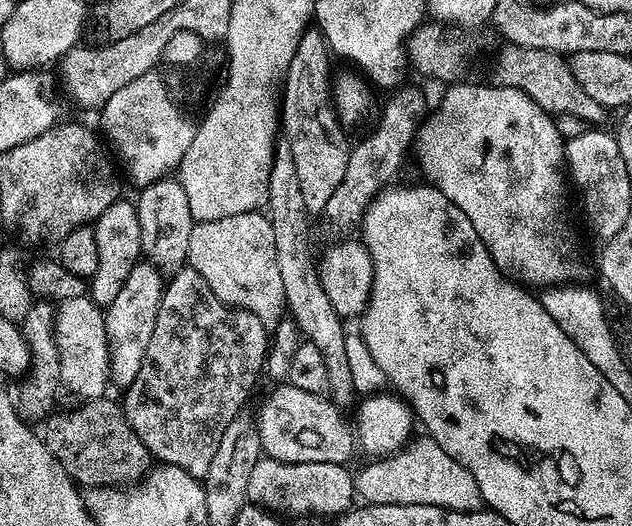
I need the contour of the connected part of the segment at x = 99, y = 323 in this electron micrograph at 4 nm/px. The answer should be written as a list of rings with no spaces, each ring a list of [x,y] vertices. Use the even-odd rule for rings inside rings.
[[[86,295],[63,299],[57,307],[53,312],[52,322],[60,353],[61,386],[86,399],[105,396],[106,387],[110,383],[110,345],[106,341],[106,317],[103,308]]]

